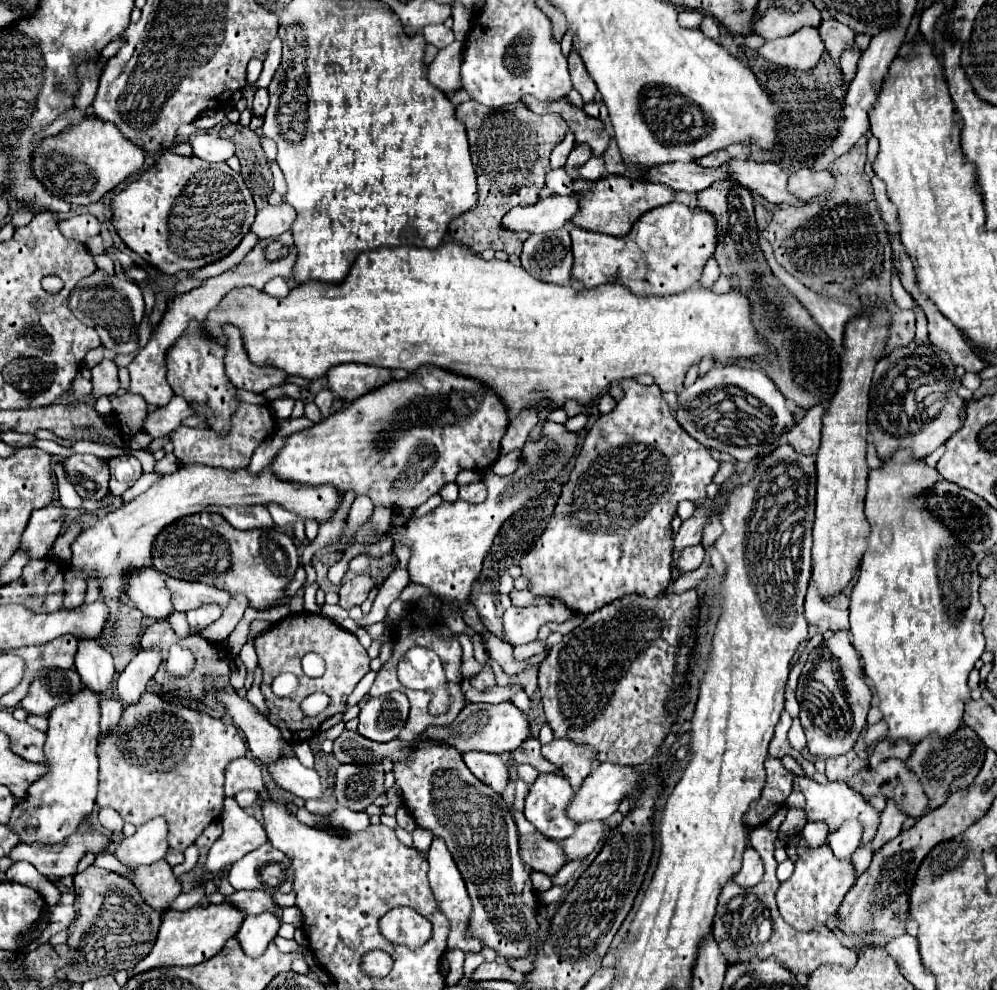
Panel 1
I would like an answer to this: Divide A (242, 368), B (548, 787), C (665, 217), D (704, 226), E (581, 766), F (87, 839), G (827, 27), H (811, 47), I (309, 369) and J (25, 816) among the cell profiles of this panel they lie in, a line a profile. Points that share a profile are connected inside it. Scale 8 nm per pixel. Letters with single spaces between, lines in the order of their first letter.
A
B
C D
E
F
G
H
I
J

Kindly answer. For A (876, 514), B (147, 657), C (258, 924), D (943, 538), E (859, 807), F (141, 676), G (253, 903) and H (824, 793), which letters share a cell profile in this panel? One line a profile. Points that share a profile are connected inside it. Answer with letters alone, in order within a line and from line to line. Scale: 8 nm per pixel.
A D
B F
C
E H
G

